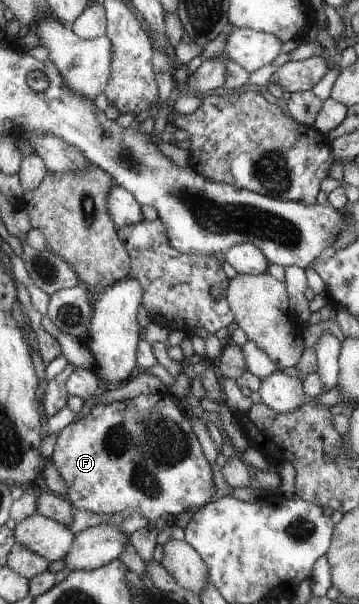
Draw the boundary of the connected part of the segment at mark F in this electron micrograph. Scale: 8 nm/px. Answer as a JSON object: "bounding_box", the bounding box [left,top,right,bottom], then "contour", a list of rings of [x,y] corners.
{"bounding_box":[50,391,216,522],"contour":[[[167,391],[110,404],[94,404],[80,420],[57,434],[58,440],[50,460],[65,483],[62,497],[74,509],[88,510],[98,515],[114,515],[138,508],[149,522],[155,522],[162,514],[172,514],[173,517],[179,513],[194,515],[198,510],[196,508],[208,505],[216,492],[210,464],[202,454],[192,424]]]}

